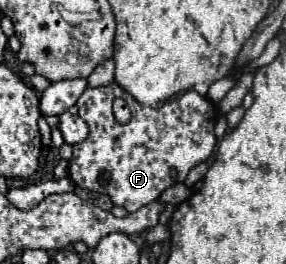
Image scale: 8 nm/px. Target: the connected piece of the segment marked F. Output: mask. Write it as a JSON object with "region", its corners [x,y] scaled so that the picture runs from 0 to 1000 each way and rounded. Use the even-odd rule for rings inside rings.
{"region":[[[385,314],[336,337],[308,330],[266,405],[280,443],[308,466],[315,511],[301,534],[259,549],[238,640],[245,678],[273,708],[385,739],[399,777],[420,777],[455,807],[545,761],[608,686],[643,686],[657,648],[720,610],[755,549],[755,405],[685,345],[650,345],[559,413],[531,413],[490,398],[413,314]],[[406,367],[434,375],[462,420],[462,451],[441,473],[406,466],[392,436],[392,383]],[[594,640],[622,648],[615,678],[594,670]]]}

